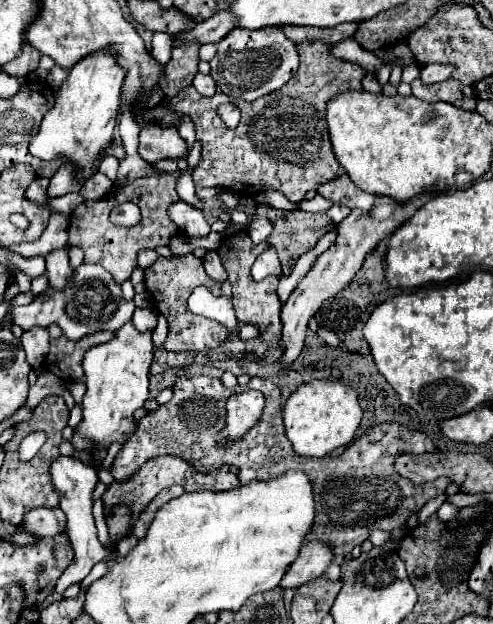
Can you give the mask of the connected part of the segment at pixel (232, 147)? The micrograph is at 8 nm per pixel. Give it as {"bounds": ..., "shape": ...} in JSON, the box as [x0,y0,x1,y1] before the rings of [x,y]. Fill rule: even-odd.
{"bounds":[148,41,364,203],"shape":[[[322,41],[298,43],[300,69],[284,85],[284,89],[260,97],[252,103],[244,99],[226,97],[216,93],[212,97],[200,95],[194,87],[180,91],[176,97],[166,99],[168,111],[150,109],[148,117],[160,121],[160,125],[178,125],[178,113],[190,115],[196,127],[196,137],[202,141],[202,157],[194,169],[196,187],[226,187],[240,195],[256,195],[264,191],[280,191],[292,203],[304,199],[306,191],[336,177],[340,165],[332,153],[326,131],[326,103],[346,89],[362,89],[360,79],[364,69],[340,61],[330,55],[330,45]],[[234,103],[242,119],[236,129],[228,129],[218,115],[218,105]]]}

